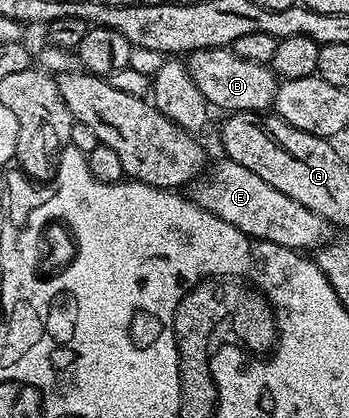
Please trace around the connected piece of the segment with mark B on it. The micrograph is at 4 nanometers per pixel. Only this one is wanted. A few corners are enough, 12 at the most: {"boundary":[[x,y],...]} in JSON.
{"boundary":[[231,47],[186,56],[194,86],[221,113],[264,114],[278,77]]}

